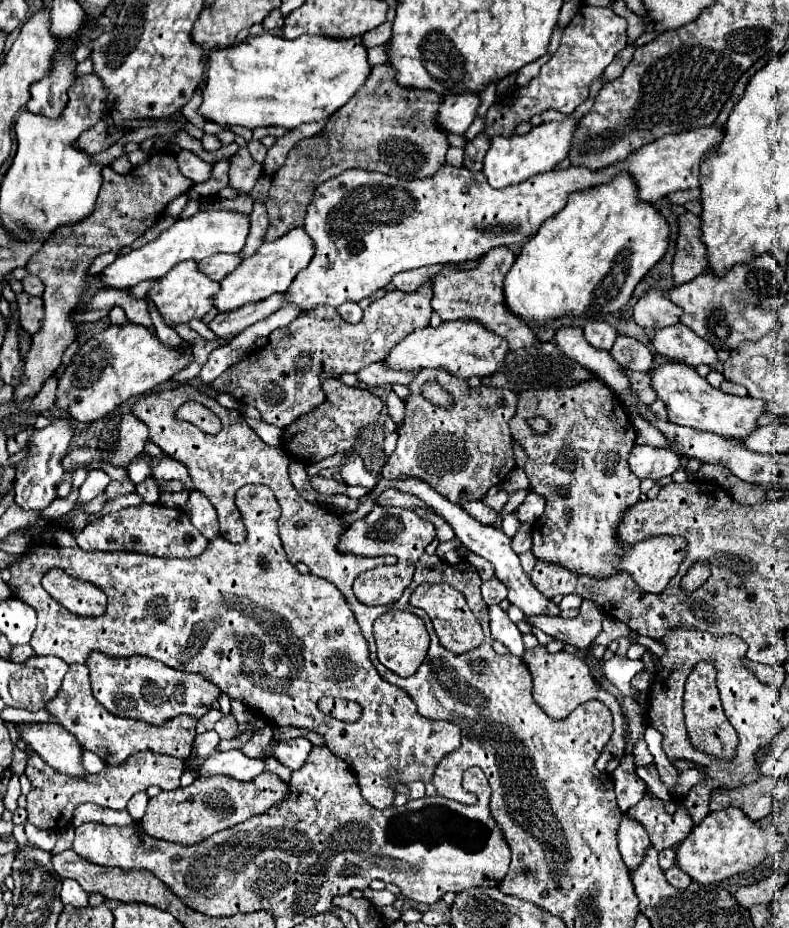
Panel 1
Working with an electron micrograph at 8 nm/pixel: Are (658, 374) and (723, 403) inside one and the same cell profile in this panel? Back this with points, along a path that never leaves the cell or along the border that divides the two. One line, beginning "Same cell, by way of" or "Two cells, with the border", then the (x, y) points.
Same cell, by way of (685, 377), (706, 399)

